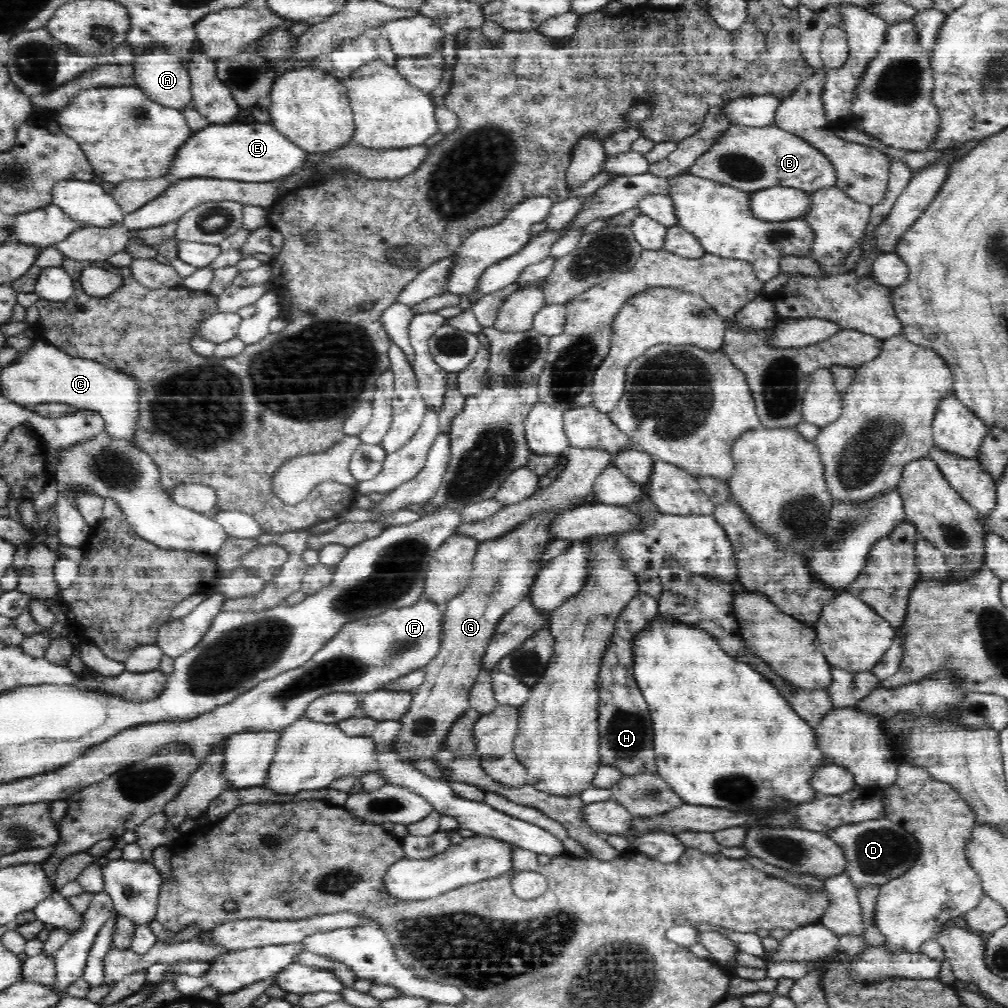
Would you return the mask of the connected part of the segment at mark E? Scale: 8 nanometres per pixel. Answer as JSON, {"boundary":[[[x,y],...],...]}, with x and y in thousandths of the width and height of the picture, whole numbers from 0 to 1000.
{"boundary":[[[268,122],[207,123],[191,132],[175,149],[164,173],[179,178],[208,176],[238,181],[272,181],[298,170],[306,152],[287,140]]]}

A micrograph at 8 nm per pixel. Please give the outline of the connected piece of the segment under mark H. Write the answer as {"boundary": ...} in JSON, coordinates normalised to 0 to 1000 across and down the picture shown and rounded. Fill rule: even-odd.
{"boundary":[[[635,588],[614,609],[606,637],[598,649],[592,675],[594,687],[594,736],[598,758],[616,764],[619,770],[646,767],[652,769],[648,742],[648,716],[643,697],[629,670],[631,631],[643,625],[652,611],[652,594]]]}

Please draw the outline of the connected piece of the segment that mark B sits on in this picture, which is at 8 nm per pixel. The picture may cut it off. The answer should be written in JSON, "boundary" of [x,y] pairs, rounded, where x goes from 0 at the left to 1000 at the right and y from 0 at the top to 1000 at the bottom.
{"boundary":[[[766,123],[747,126],[724,124],[696,155],[684,172],[694,177],[716,180],[726,187],[749,191],[766,186],[800,188],[802,191],[827,186],[831,172],[823,156],[790,132],[780,131]]]}

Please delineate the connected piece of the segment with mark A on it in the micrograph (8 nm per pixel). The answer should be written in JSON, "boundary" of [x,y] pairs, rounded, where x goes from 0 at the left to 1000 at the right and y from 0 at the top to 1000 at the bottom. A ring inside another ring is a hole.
{"boundary":[[[148,47],[143,53],[134,55],[132,62],[135,85],[146,92],[149,99],[167,107],[177,107],[180,110],[188,104],[189,77],[181,60],[175,53],[167,52],[163,48]]]}

